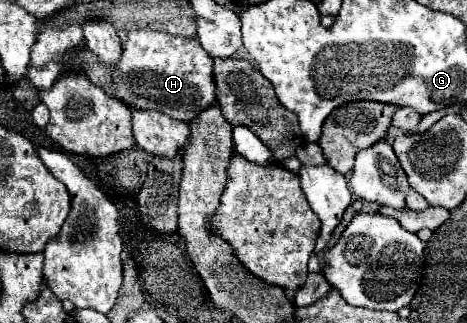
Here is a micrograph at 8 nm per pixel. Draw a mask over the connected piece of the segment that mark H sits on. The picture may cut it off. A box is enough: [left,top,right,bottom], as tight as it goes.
[26,31,214,123]

